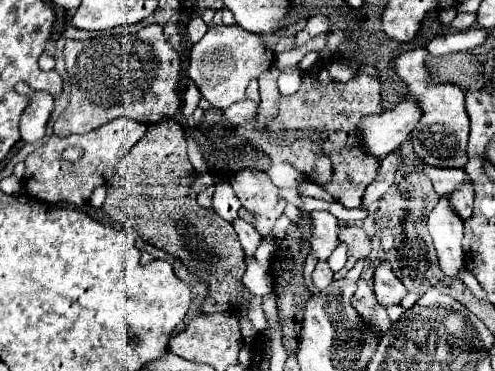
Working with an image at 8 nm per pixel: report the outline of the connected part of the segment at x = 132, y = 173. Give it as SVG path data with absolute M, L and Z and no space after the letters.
M164 119L148 125L144 137L120 161L114 177L106 183L108 195L102 206L104 213L124 227L134 229L144 241L174 255L184 267L208 285L202 313L228 311L238 305L242 295L242 275L246 271L244 251L234 227L218 217L212 209L196 203L190 183L196 171L186 153L186 139L176 119Z

